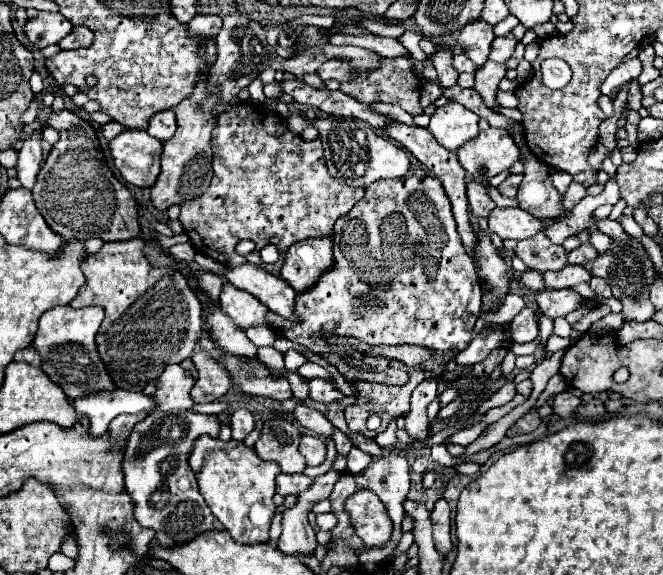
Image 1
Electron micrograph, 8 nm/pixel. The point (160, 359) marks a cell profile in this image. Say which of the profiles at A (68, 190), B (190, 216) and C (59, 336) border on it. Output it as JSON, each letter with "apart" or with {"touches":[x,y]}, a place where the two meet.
{"A":{"touches":[124,240]},"B":"apart","C":{"touches":[96,334]}}

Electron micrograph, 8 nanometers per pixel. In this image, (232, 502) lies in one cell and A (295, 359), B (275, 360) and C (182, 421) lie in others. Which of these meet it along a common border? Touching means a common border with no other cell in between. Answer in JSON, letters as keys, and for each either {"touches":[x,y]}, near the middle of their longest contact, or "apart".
{"A":"apart","B":"apart","C":{"touches":[195,475]}}

